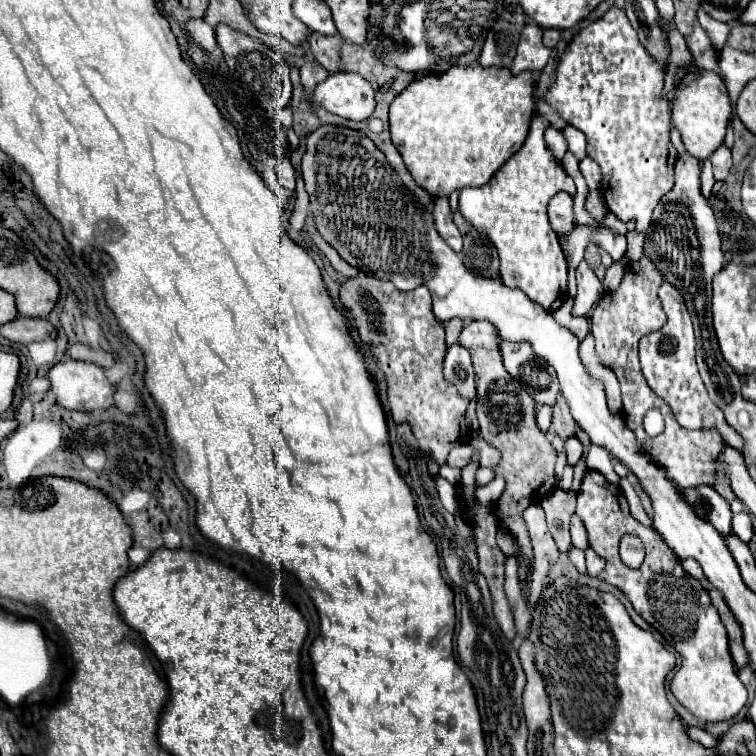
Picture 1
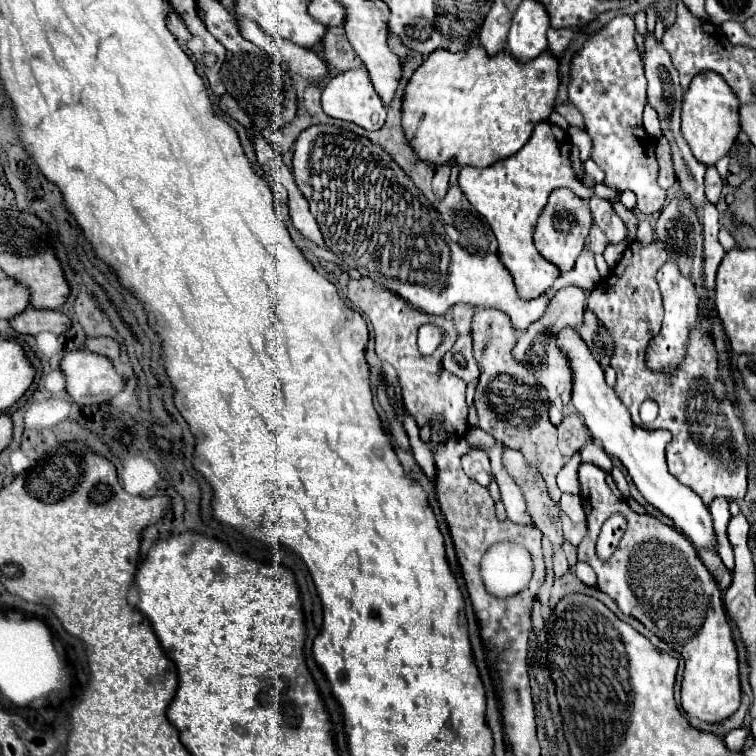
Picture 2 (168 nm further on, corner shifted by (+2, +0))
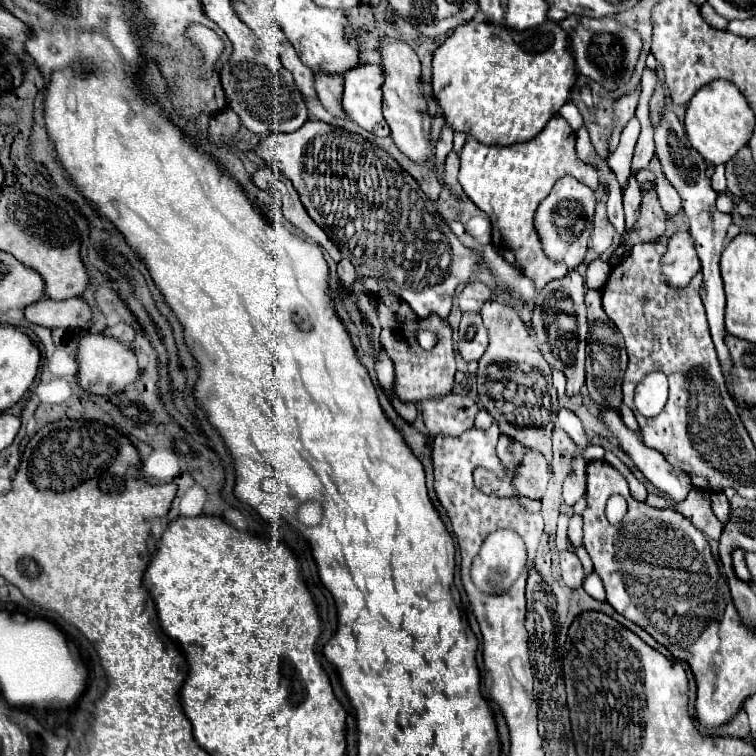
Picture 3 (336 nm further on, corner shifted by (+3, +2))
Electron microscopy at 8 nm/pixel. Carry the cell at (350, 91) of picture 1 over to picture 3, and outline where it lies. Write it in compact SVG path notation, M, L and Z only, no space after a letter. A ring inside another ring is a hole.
M359 64L357 70L349 70L345 76L343 110L349 120L357 122L375 136L389 136L389 124L383 118L383 66L381 64Z

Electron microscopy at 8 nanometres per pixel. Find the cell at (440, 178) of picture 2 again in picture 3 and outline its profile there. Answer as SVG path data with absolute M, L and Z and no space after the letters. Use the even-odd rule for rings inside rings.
M443 126L441 134L439 134L439 140L435 144L435 160L439 164L443 164L447 154L451 152L451 148L453 148L453 128L451 126Z

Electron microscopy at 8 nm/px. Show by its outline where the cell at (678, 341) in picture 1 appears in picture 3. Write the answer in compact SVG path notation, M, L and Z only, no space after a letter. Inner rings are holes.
M675 232L667 240L667 254L663 256L663 274L675 288L687 286L701 270L699 256L689 232Z

